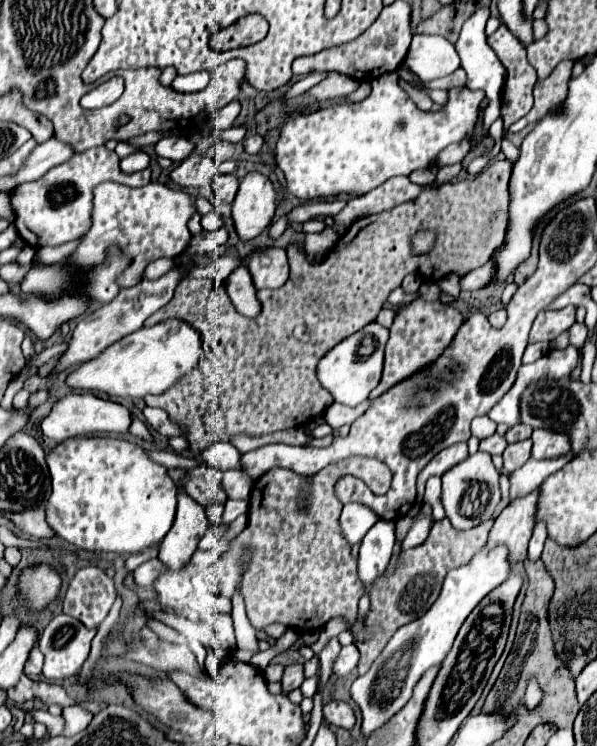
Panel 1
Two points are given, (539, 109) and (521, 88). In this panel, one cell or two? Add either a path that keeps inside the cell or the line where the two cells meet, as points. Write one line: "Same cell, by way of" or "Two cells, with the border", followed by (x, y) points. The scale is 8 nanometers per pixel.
Two cells, with the border (506, 130), (512, 124), (514, 124), (514, 122), (521, 120), (532, 109), (533, 89), (535, 83), (539, 79)

